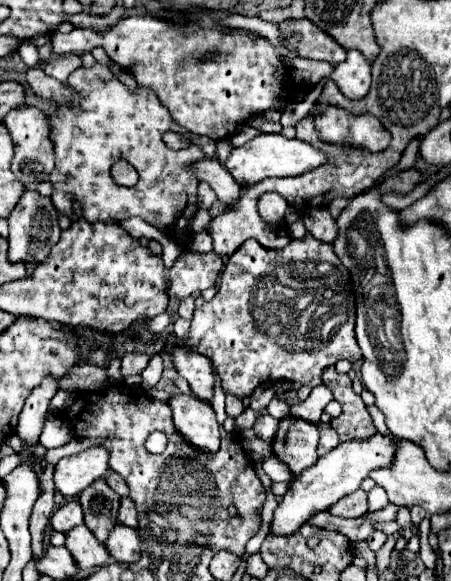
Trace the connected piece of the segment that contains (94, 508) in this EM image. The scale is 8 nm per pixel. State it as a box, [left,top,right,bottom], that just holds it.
[80,478,120,544]

